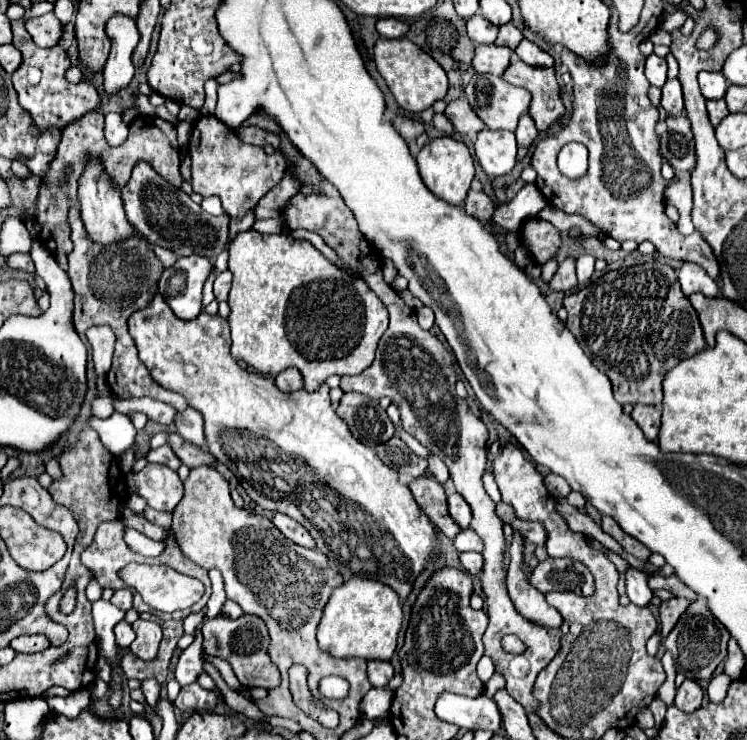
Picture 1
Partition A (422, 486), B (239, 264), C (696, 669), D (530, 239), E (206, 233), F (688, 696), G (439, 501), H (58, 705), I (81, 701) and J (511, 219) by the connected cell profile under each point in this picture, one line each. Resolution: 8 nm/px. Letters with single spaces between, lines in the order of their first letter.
A G
B
C
D
E
F
H I
J

